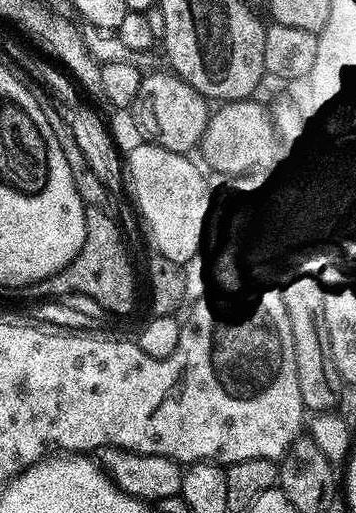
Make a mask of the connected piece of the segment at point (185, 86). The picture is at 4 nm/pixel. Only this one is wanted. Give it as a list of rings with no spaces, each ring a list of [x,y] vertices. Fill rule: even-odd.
[[[175,71],[147,73],[135,96],[133,112],[136,125],[150,144],[160,145],[174,153],[190,154],[203,138],[209,116],[208,98],[200,95],[189,81]]]

